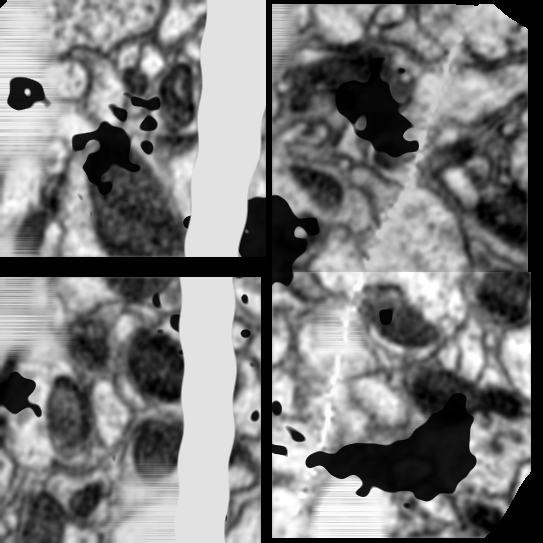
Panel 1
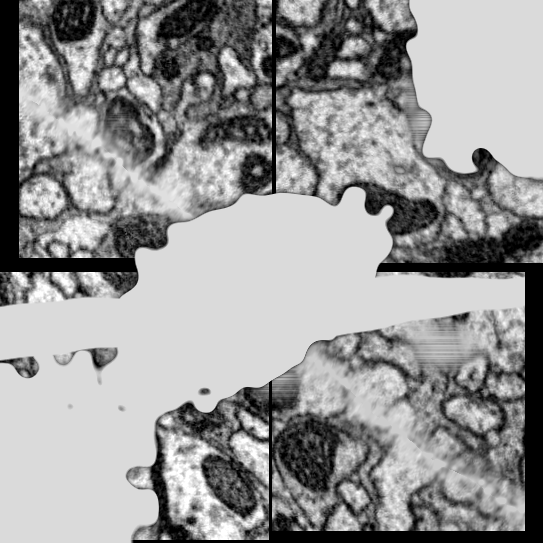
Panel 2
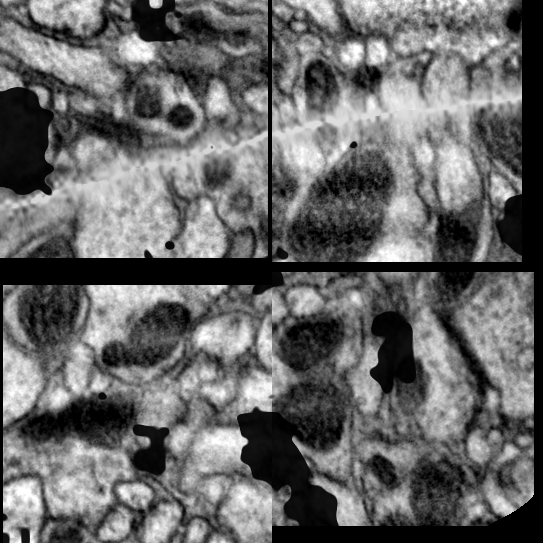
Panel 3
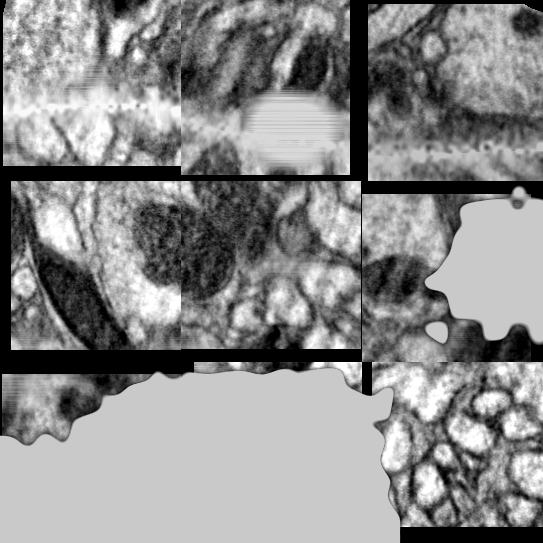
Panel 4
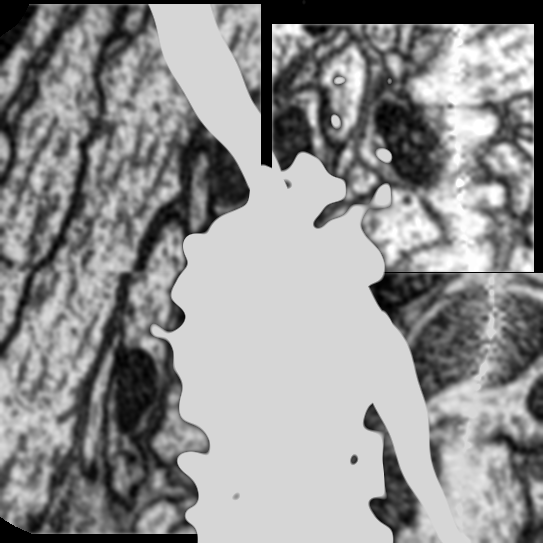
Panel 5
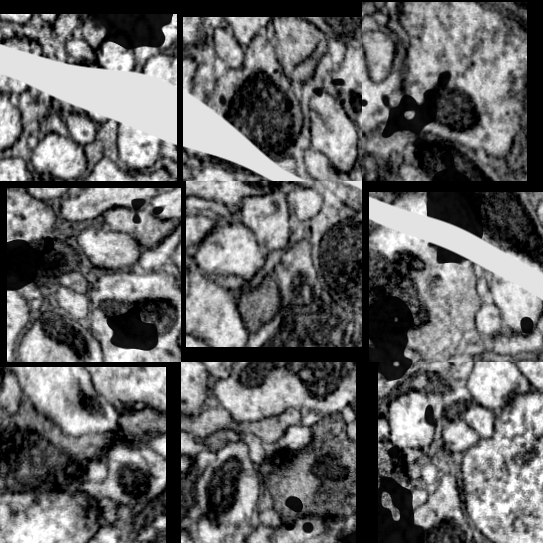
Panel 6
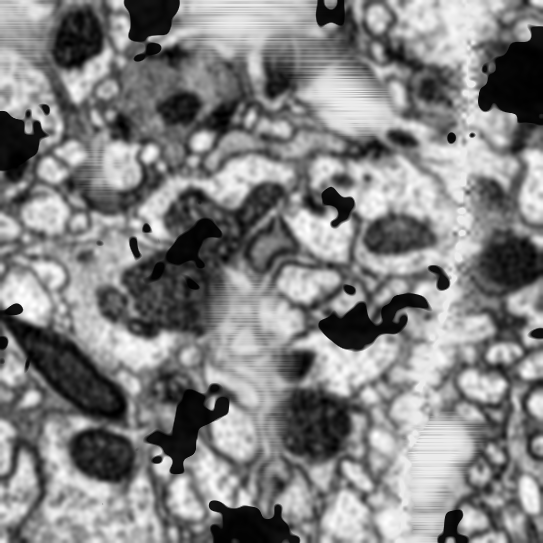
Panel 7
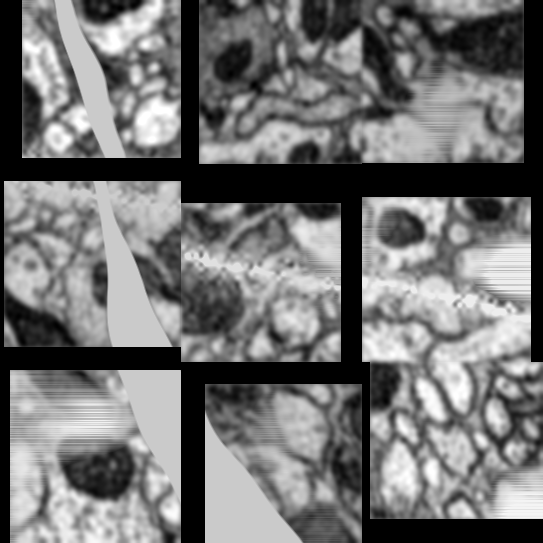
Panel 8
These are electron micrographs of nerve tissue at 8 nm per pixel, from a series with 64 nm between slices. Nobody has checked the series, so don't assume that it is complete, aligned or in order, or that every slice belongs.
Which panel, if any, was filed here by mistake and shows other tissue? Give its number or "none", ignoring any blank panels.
5

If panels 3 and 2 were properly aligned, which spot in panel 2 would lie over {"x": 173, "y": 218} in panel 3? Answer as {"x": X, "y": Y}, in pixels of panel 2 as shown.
{"x": 307, "y": 146}

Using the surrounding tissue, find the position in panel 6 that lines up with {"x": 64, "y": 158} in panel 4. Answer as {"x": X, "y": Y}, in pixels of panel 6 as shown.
{"x": 506, "y": 361}

